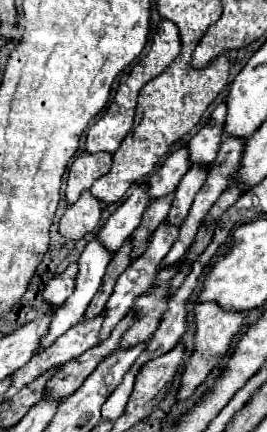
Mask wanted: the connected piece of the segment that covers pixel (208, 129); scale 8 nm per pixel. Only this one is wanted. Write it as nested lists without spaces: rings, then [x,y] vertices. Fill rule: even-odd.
[[[226,102],[218,104],[210,116],[210,120],[194,134],[190,140],[190,160],[192,164],[210,164],[218,154],[218,146],[224,136],[226,124]]]

